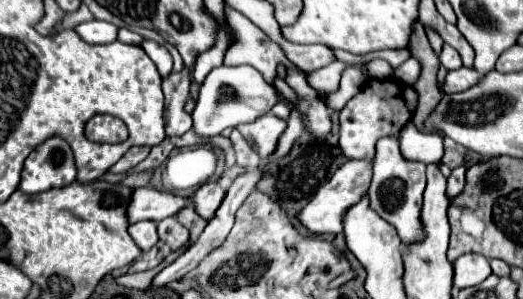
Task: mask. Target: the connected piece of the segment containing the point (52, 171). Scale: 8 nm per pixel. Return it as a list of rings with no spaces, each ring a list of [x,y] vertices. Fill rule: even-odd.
[[[50,137],[24,161],[20,191],[42,193],[52,187],[66,187],[76,179],[76,165],[70,145],[62,137]]]

